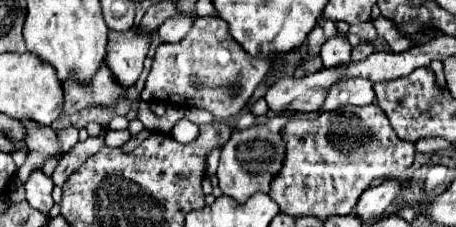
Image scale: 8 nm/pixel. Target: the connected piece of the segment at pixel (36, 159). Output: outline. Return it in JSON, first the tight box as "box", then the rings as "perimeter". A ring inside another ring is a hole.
{"box":[17,119,63,183],"perimeter":[[[23,119],[21,123],[25,127],[25,143],[29,147],[29,155],[27,155],[27,161],[23,163],[23,167],[19,167],[17,177],[25,183],[31,169],[41,169],[47,157],[63,153],[63,149],[57,143],[55,131],[51,127],[43,127],[31,119]]]}

